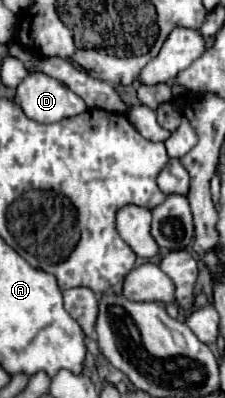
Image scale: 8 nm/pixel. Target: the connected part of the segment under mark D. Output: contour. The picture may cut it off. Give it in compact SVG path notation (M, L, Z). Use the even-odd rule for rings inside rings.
M31 72L17 86L17 100L27 118L43 124L59 122L87 110L87 104L75 92L43 72Z

